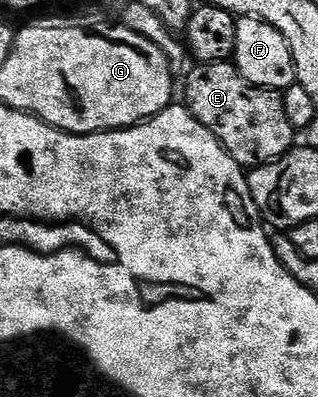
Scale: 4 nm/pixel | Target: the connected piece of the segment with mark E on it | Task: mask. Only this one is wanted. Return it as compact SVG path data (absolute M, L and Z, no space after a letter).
M234 61L195 64L185 85L187 111L213 132L239 166L264 166L292 149L291 141L297 138L297 132L289 124L289 116L285 116L282 93L254 86L239 74Z

